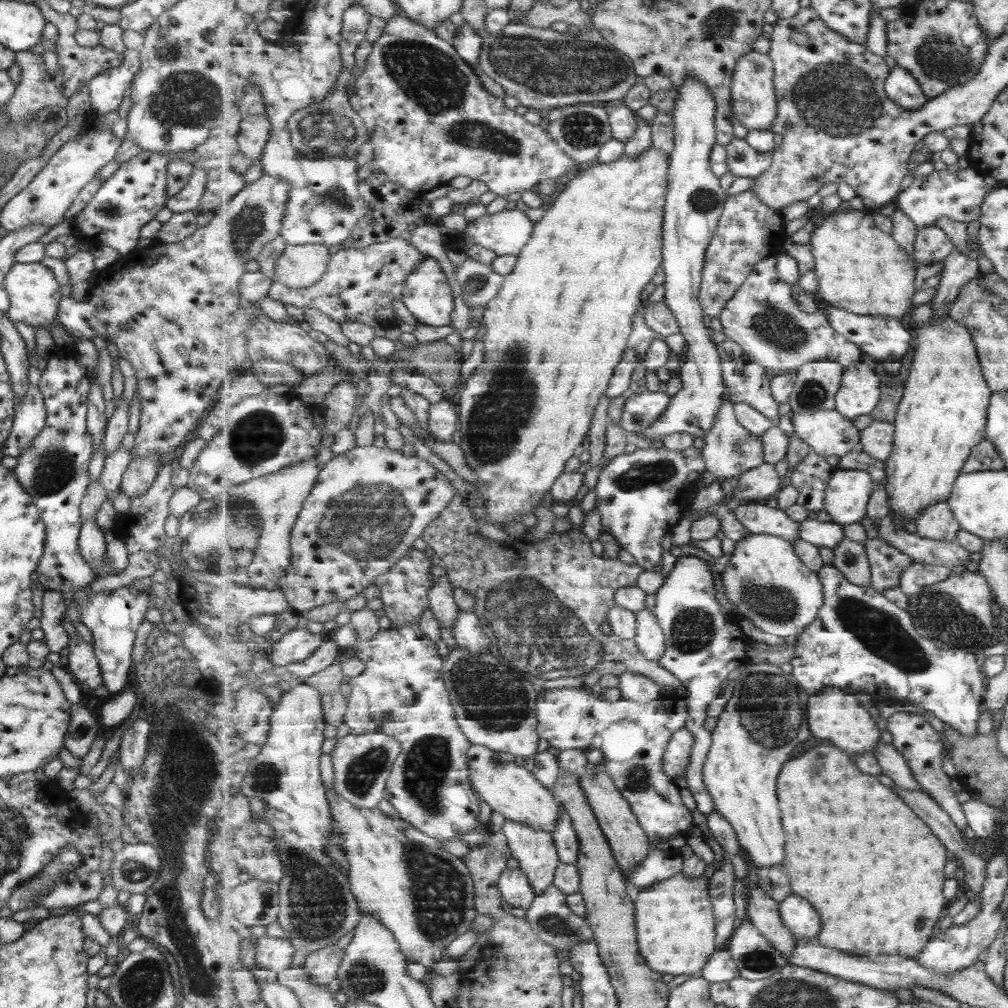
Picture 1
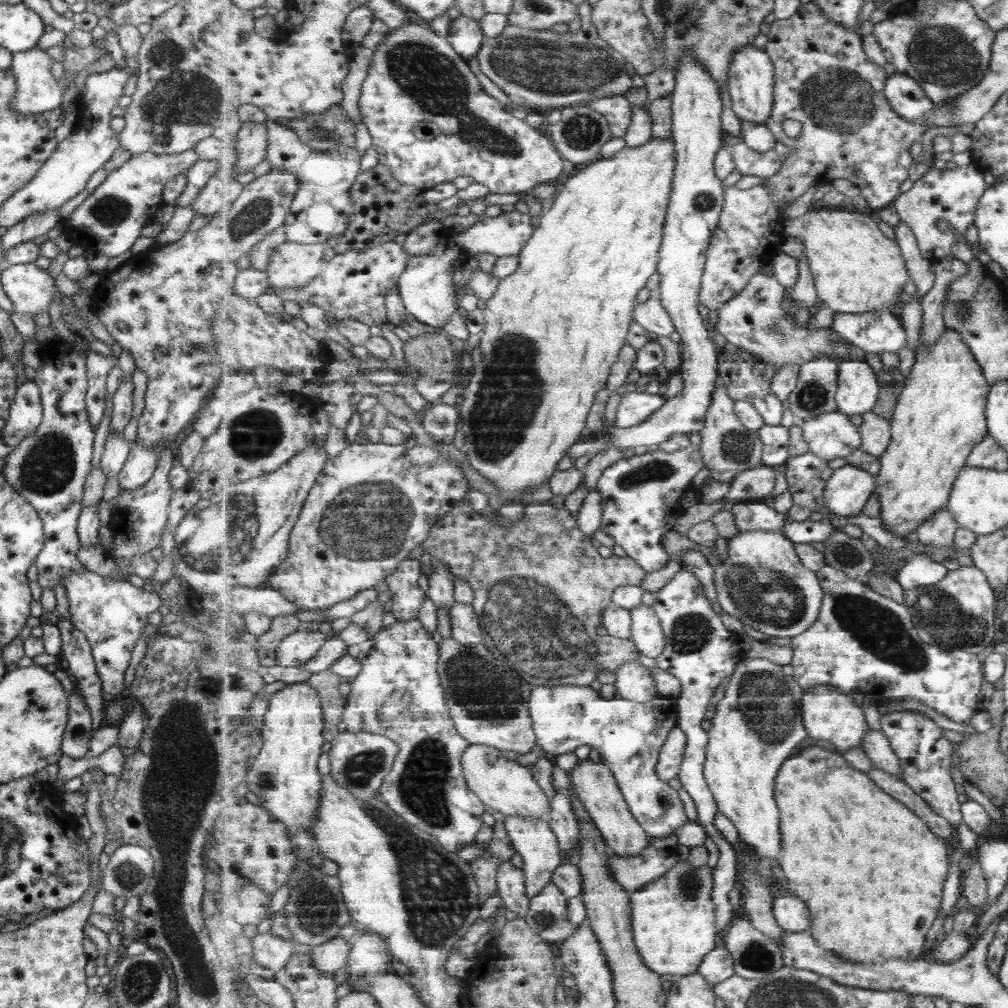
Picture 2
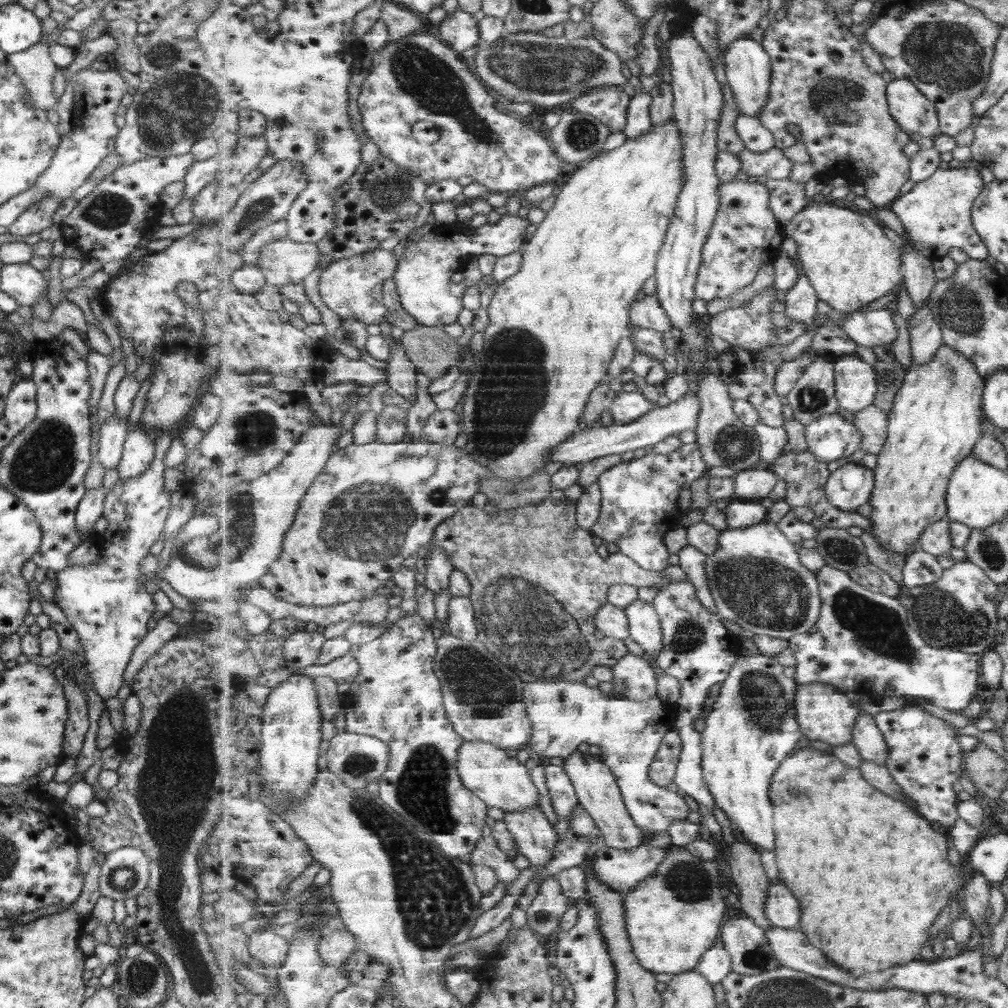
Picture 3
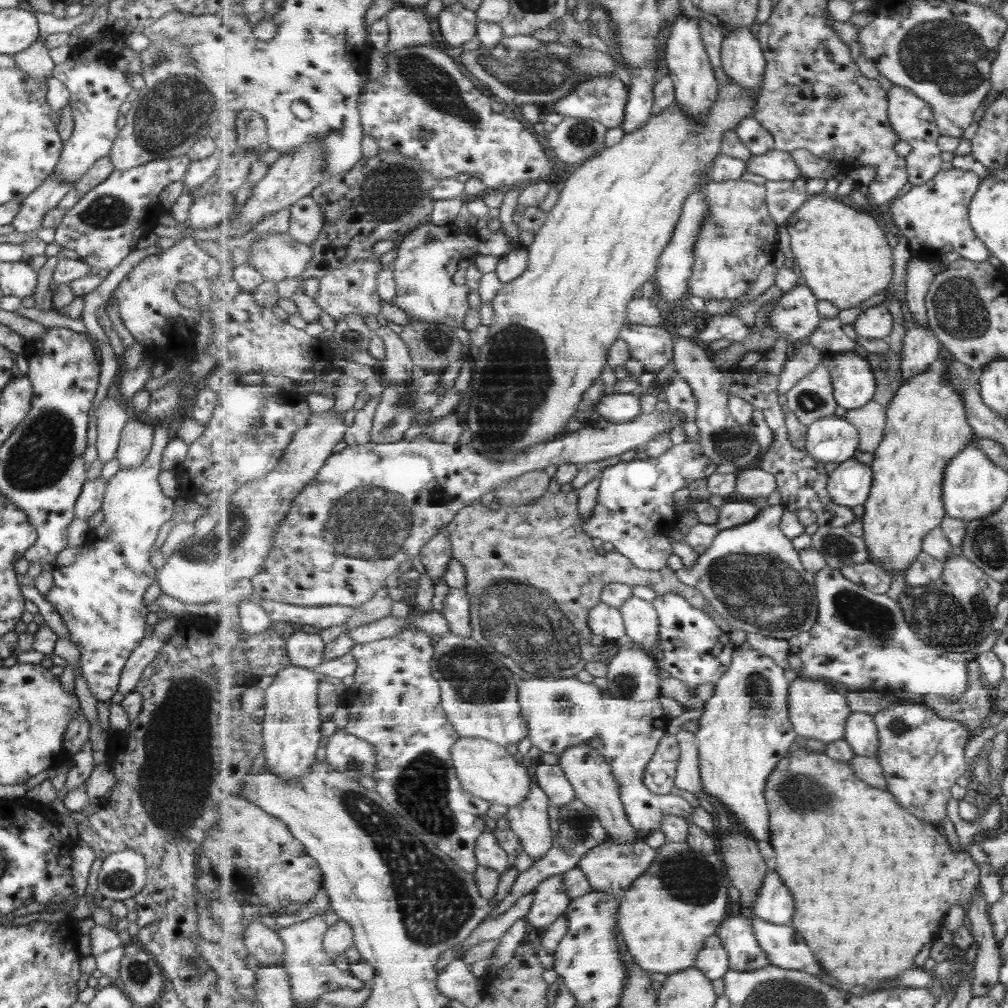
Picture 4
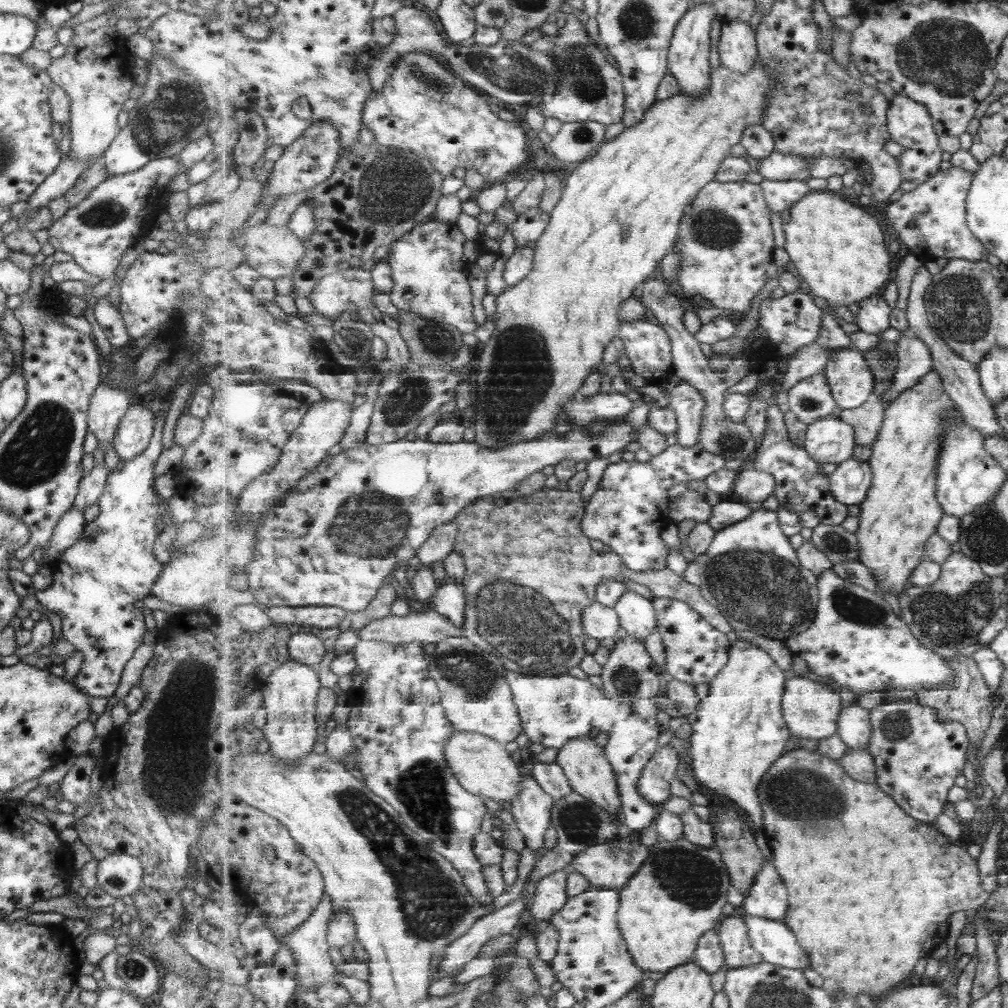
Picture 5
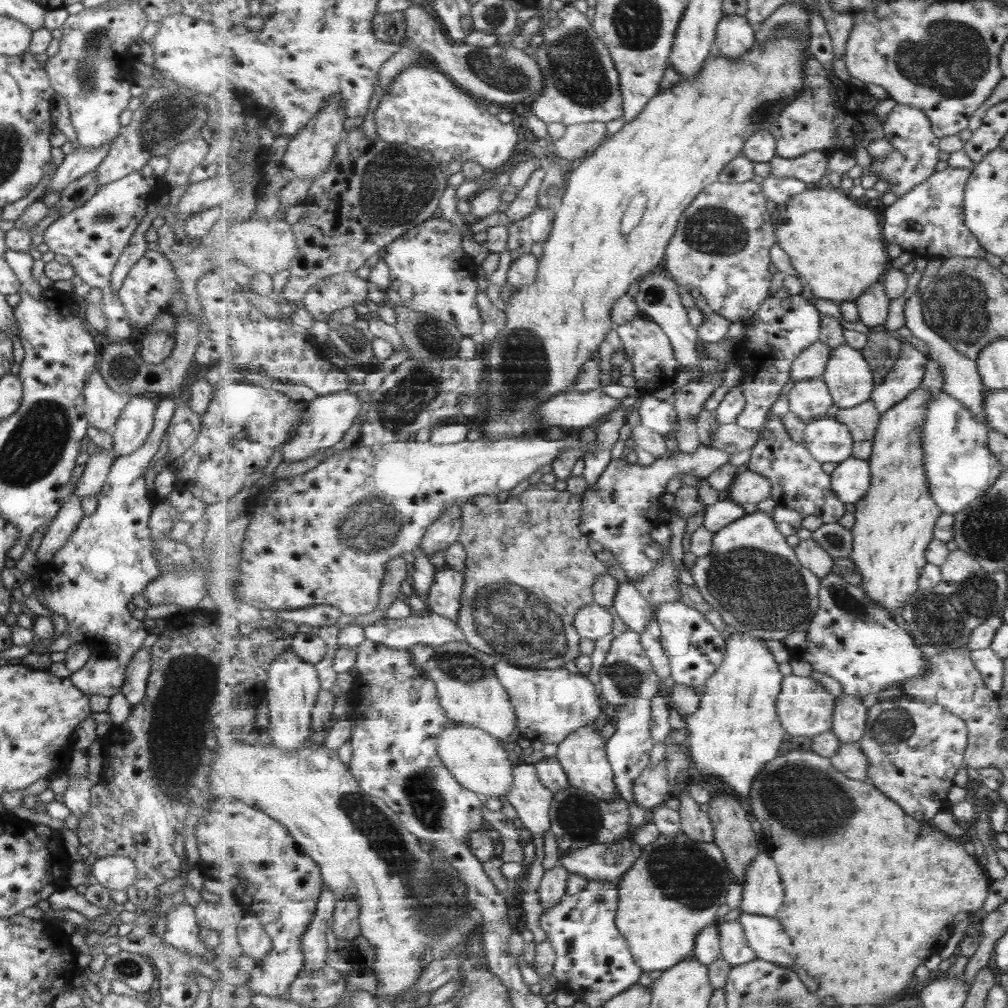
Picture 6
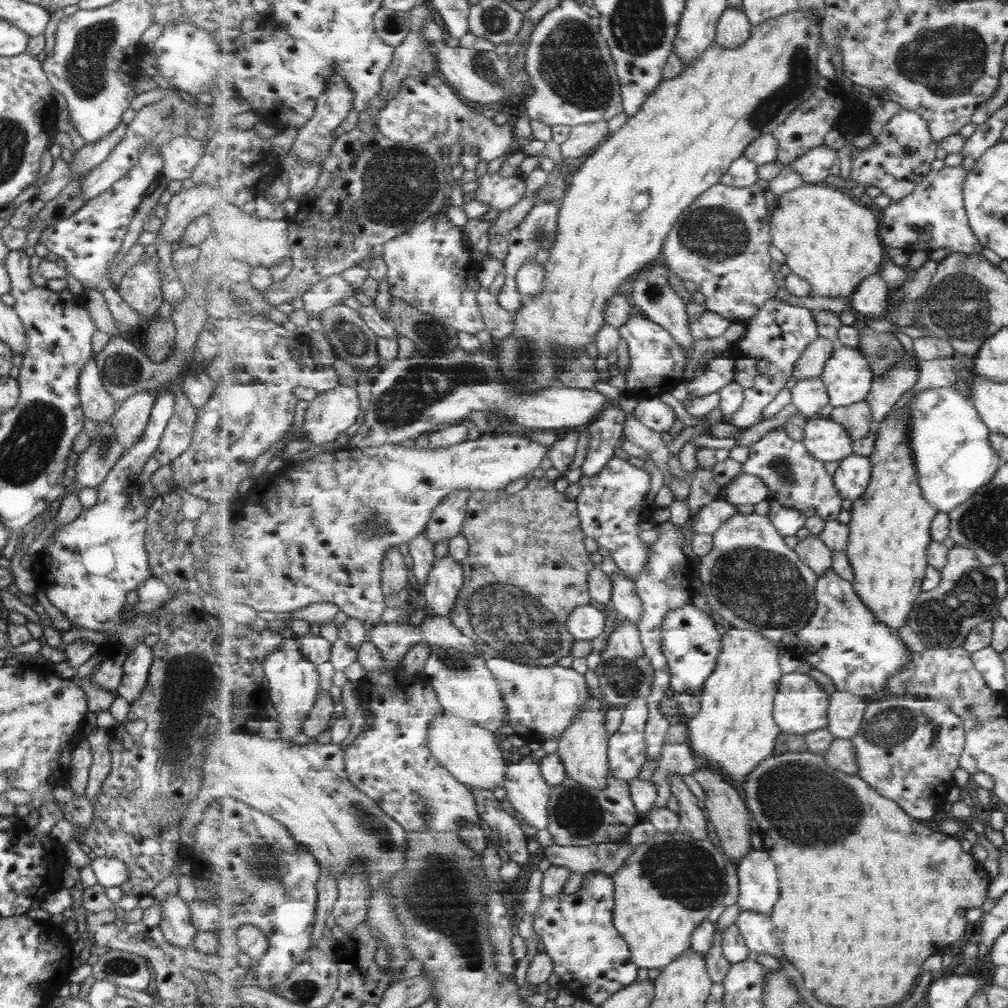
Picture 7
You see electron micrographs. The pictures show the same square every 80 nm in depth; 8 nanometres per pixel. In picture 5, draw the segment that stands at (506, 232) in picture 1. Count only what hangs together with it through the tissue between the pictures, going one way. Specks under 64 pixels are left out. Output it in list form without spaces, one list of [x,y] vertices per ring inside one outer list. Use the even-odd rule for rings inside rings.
[[[427,221],[406,232],[389,246],[388,264],[392,267],[395,286],[390,297],[395,306],[428,319],[452,324],[462,333],[477,330],[473,318],[473,290],[463,266],[465,236],[456,225]]]

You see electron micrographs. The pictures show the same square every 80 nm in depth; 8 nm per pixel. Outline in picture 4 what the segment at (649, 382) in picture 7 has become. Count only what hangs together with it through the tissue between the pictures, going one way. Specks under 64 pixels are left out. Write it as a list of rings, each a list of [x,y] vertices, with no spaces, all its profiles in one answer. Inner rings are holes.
[[[627,320],[620,338],[630,344],[633,357],[643,362],[646,372],[661,372],[674,359],[674,335],[670,328]]]

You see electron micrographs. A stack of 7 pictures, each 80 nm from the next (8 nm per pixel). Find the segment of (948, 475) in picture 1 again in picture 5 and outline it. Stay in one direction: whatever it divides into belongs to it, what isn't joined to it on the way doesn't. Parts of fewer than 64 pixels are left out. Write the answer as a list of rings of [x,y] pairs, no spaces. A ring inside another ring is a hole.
[[[934,369],[929,374],[926,374],[913,388],[907,388],[902,391],[901,394],[888,406],[886,407],[886,413],[884,418],[883,426],[879,431],[879,436],[872,446],[873,456],[869,460],[869,465],[871,466],[872,472],[874,473],[874,480],[872,482],[871,491],[869,496],[867,496],[865,502],[859,506],[860,508],[860,525],[858,531],[856,532],[857,539],[859,539],[859,554],[858,560],[863,564],[866,564],[871,570],[874,570],[874,575],[876,579],[880,582],[881,592],[879,595],[884,595],[891,592],[896,592],[896,595],[907,591],[909,585],[911,585],[912,576],[919,564],[926,554],[926,544],[927,541],[931,539],[931,536],[938,532],[939,524],[943,516],[946,516],[946,512],[943,510],[943,506],[938,500],[938,484],[937,481],[937,466],[939,466],[939,454],[941,454],[942,442],[946,437],[946,432],[954,419],[954,412],[956,411],[956,404],[950,394],[947,394],[945,387],[943,386],[943,381],[941,375]]]

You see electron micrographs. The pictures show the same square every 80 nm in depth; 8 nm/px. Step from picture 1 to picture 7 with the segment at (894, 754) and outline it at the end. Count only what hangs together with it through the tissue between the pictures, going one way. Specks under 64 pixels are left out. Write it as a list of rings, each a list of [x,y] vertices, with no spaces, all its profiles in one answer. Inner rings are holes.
[[[836,690],[831,693],[828,708],[830,723],[827,727],[833,736],[853,740],[861,730],[868,703],[864,697],[852,692]]]

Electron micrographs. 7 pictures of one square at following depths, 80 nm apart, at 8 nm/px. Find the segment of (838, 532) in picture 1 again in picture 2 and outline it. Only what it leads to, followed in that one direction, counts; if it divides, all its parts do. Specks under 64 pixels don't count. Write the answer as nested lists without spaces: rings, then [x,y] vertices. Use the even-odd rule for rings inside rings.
[[[788,516],[787,524],[785,524],[785,530],[783,530],[784,536],[797,544],[811,543],[811,542],[825,542],[835,534],[839,532],[839,528],[829,525],[827,521],[821,520],[819,522],[813,522],[813,520],[807,520],[804,522],[795,522]]]

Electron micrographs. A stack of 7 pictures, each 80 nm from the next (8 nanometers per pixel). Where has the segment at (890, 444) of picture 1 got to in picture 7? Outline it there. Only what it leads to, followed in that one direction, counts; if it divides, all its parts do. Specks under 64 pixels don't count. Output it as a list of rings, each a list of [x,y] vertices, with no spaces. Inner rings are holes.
[[[866,400],[834,407],[829,418],[842,424],[853,440],[867,436],[869,431],[874,430],[877,425],[873,420],[872,408]]]

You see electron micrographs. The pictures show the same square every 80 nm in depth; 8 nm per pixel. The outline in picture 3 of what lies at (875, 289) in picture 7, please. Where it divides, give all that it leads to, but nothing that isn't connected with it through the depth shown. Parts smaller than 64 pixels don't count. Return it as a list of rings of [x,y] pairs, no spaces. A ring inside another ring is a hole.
[[[886,308],[867,312],[853,311],[840,322],[840,327],[845,329],[859,346],[865,348],[891,345],[899,336],[891,310]]]

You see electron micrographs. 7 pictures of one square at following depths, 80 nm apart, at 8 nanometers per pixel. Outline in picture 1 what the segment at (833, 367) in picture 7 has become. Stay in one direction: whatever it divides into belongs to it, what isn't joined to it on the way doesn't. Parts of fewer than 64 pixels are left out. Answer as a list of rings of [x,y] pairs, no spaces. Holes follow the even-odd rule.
[[[859,363],[846,367],[842,387],[836,396],[837,412],[848,419],[870,415],[882,399],[881,379],[871,365]]]

